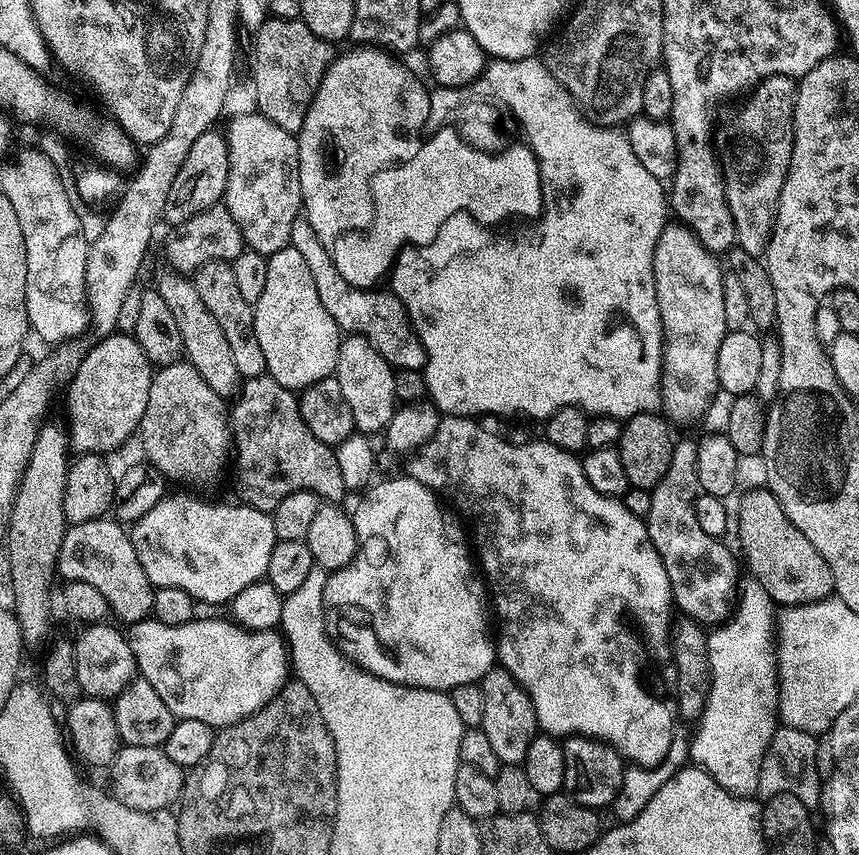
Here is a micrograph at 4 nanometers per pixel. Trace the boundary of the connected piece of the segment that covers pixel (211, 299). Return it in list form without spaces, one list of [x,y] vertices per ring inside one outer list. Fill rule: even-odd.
[[[226,260],[206,262],[194,273],[194,283],[202,302],[206,302],[206,310],[210,310],[210,314],[214,314],[218,326],[222,326],[222,331],[226,334],[241,378],[249,380],[255,376],[265,375],[268,367],[266,358],[262,355],[262,346],[258,343],[258,334],[254,334],[253,305],[248,304],[246,298],[242,298],[242,294],[238,291],[231,263]]]

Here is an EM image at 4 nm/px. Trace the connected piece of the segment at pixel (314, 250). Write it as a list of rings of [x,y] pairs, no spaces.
[[[297,218],[292,227],[292,243],[290,245],[298,254],[302,254],[302,259],[310,269],[310,274],[314,277],[314,287],[318,289],[318,299],[322,306],[326,306],[326,311],[330,313],[330,318],[340,327],[341,333],[354,336],[364,336],[386,358],[386,362],[391,364],[393,369],[421,371],[426,362],[426,350],[418,338],[418,334],[412,329],[410,318],[402,306],[402,302],[391,290],[377,290],[376,288],[355,288],[338,274],[330,254],[326,254],[326,246],[318,242],[318,234],[314,234],[314,226],[310,226],[307,218]]]

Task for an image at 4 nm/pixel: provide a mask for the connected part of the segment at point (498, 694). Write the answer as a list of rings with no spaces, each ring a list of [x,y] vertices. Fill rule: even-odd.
[[[493,666],[480,681],[482,690],[482,722],[480,729],[490,738],[490,747],[498,754],[501,765],[523,765],[526,750],[530,750],[530,742],[538,735],[538,725],[534,706],[530,698],[507,670]]]

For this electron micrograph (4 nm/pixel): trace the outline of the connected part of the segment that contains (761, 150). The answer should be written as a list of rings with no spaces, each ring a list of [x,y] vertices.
[[[771,76],[757,88],[752,89],[747,99],[743,101],[744,109],[736,116],[736,153],[729,160],[725,159],[722,164],[726,202],[730,206],[730,214],[734,214],[736,244],[751,256],[763,257],[767,253],[768,243],[772,237],[772,227],[776,221],[776,203],[786,182],[794,142],[796,85],[797,81],[791,76]]]

